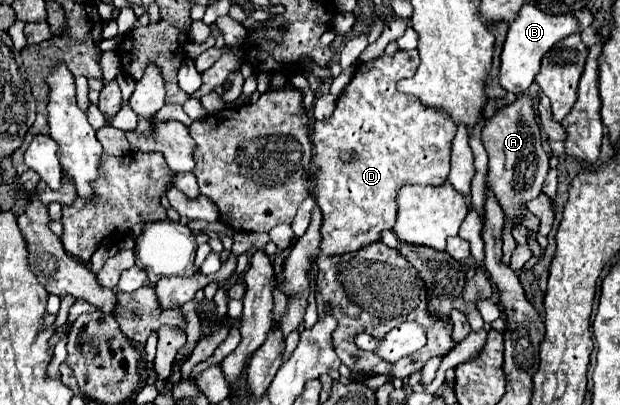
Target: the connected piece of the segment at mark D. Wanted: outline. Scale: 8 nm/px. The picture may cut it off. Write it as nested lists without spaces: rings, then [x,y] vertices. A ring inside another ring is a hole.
[[[398,50],[396,54],[392,56],[378,56],[376,60],[370,60],[370,62],[362,62],[358,68],[356,68],[356,74],[352,76],[350,84],[344,88],[344,92],[340,94],[340,98],[336,100],[336,108],[334,112],[322,120],[322,122],[314,122],[312,124],[312,132],[310,132],[310,140],[314,144],[314,156],[312,156],[312,162],[306,170],[306,182],[308,182],[308,194],[316,200],[316,204],[320,206],[322,210],[322,242],[320,242],[320,252],[324,256],[338,256],[338,254],[344,254],[344,252],[356,252],[368,244],[374,244],[374,242],[380,242],[382,238],[382,232],[392,228],[394,222],[396,222],[396,190],[404,184],[422,184],[422,185],[432,185],[440,186],[446,182],[448,178],[448,172],[450,172],[450,144],[452,144],[452,138],[456,134],[456,124],[448,118],[448,114],[444,114],[444,110],[436,110],[436,108],[428,108],[424,104],[420,104],[418,98],[412,98],[410,94],[402,94],[396,90],[396,82],[402,80],[402,78],[410,78],[412,74],[416,74],[418,70],[418,52],[416,50]],[[342,150],[346,152],[352,152],[352,160],[344,162],[340,158]]]

